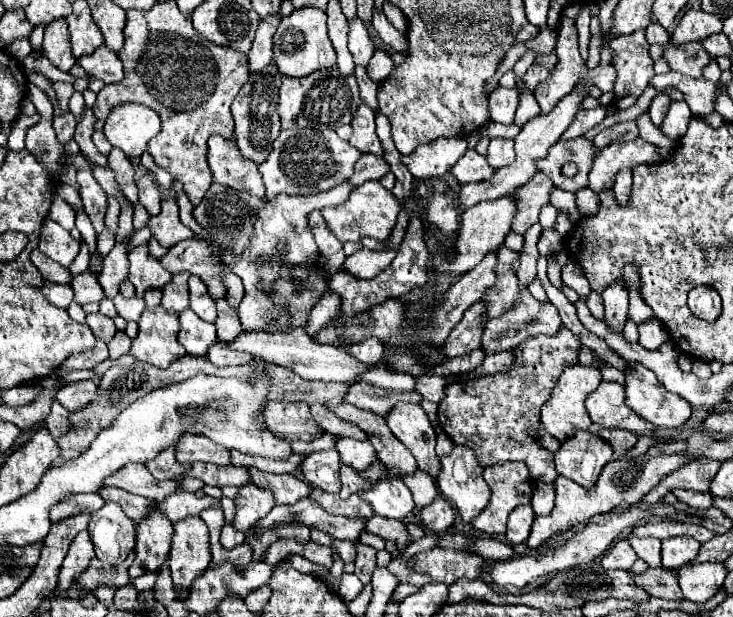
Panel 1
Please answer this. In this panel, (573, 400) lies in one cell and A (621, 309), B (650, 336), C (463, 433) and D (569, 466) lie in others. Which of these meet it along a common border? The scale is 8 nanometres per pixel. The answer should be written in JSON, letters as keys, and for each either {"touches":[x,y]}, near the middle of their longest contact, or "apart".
{"A":"apart","B":"apart","C":{"touches":[553,388]},"D":{"touches":[574,434]}}

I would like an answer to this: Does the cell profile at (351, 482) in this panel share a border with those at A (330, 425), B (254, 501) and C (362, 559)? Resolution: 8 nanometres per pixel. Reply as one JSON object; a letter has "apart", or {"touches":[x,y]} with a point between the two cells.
{"A":"apart","B":"apart","C":"apart"}

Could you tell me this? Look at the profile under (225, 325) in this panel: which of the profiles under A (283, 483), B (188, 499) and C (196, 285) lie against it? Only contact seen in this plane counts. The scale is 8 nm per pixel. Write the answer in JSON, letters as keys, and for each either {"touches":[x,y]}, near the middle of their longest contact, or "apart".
{"A":"apart","B":"apart","C":{"touches":[215,312]}}

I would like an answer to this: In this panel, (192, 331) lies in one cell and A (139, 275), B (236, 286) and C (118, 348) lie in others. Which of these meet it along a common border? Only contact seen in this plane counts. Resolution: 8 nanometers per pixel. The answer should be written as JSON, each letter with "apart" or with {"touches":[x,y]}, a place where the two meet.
{"A":"apart","B":"apart","C":"apart"}

